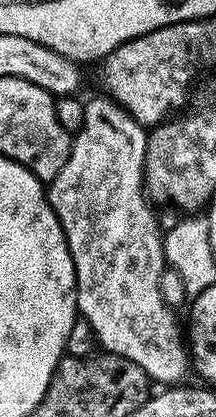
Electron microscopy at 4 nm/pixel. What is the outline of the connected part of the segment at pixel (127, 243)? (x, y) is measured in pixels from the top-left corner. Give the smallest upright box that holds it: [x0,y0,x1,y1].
[47,94,189,386]

